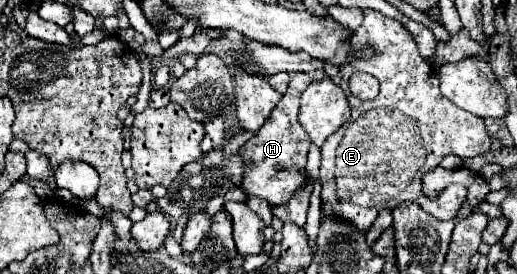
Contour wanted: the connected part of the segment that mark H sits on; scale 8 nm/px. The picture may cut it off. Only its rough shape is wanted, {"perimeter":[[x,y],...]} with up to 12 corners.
{"perimeter":[[294,74],[268,122],[240,148],[242,188],[270,206],[306,182],[310,142],[298,122],[312,80]]}

